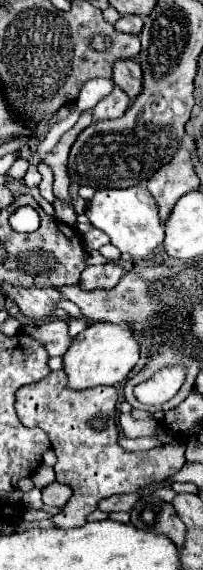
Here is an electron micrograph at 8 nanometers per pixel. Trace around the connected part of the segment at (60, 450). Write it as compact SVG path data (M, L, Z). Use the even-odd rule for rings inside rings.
M52 371L48 379L34 383L32 387L22 387L16 393L16 411L24 427L40 427L58 457L54 471L56 481L72 489L72 497L51 519L37 522L43 529L60 527L70 529L86 523L86 515L98 507L98 501L114 493L136 493L140 487L150 483L162 483L174 473L178 473L184 463L186 443L172 441L164 447L152 451L124 451L118 445L118 393L114 387L88 387L72 389L68 387L68 377L64 371Z

